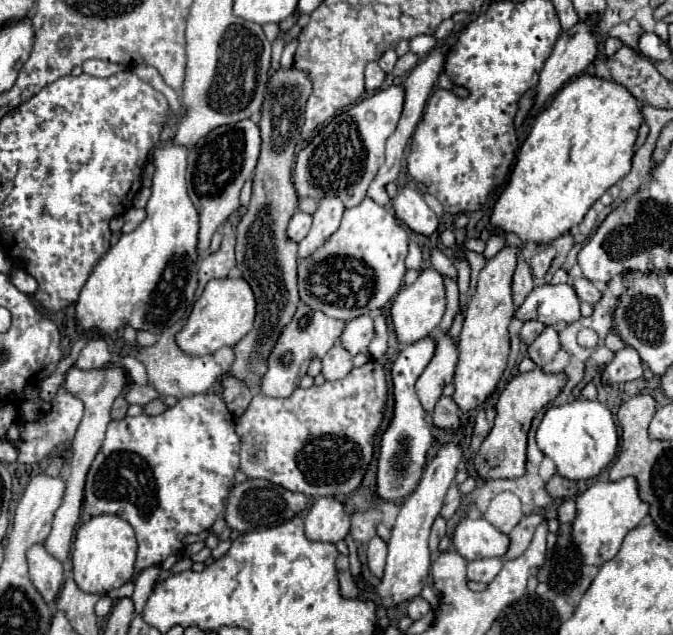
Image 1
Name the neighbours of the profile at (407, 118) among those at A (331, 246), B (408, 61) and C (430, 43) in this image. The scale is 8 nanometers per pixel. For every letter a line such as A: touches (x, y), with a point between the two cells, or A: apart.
A: touches (376, 202)
B: touches (411, 69)
C: touches (430, 51)

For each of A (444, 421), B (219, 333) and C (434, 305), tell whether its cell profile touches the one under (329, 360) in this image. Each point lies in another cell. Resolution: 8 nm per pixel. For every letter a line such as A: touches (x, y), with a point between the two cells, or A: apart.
A: apart
B: apart
C: apart

